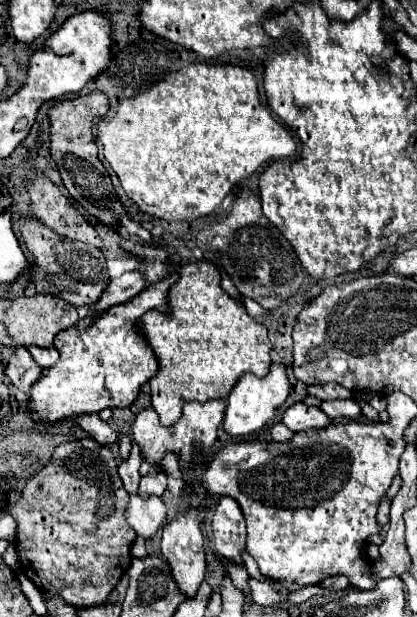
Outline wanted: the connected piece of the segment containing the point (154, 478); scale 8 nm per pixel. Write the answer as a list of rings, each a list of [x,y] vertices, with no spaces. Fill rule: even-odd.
[[[150,471],[148,475],[144,475],[140,479],[140,487],[138,487],[138,495],[156,495],[160,497],[166,491],[166,473],[162,471]]]

